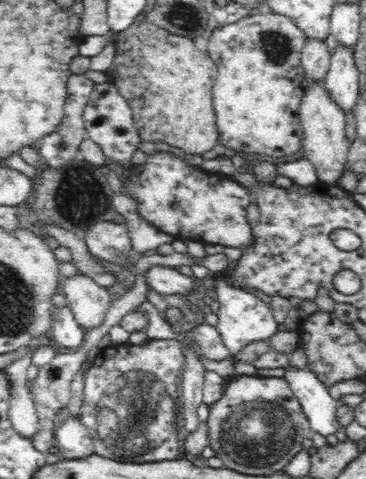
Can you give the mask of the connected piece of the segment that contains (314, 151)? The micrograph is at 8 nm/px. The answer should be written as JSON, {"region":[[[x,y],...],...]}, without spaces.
{"region":[[[321,81],[311,82],[302,98],[300,111],[300,123],[304,132],[302,140],[303,153],[317,172],[318,182],[327,185],[337,185],[346,171],[350,144],[346,135],[346,112],[343,112],[325,90]]]}

